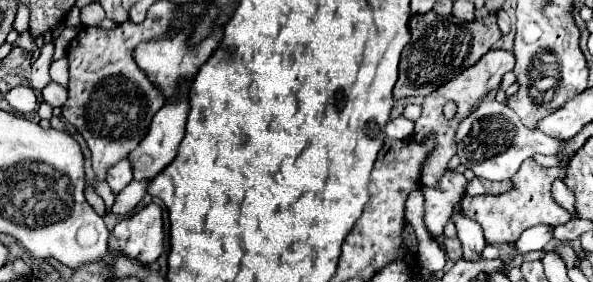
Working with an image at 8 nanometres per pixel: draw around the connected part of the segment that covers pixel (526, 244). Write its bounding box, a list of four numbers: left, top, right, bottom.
[516,225,553,253]

